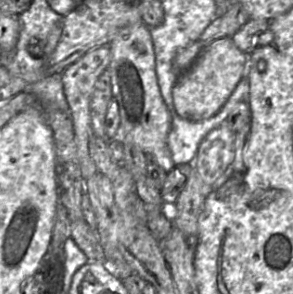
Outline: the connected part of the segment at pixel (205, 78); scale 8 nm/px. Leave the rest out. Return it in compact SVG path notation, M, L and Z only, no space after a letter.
M222 37L204 44L191 66L179 73L172 90L176 113L189 121L198 122L215 115L228 101L243 77L247 79L249 53L242 52L231 37Z

